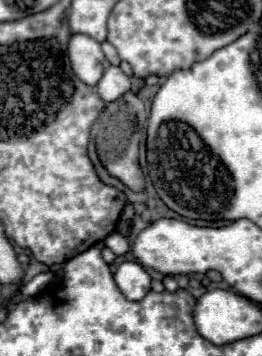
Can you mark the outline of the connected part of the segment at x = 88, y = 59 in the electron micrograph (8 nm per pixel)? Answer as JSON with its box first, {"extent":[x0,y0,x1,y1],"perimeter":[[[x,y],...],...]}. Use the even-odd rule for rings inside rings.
{"extent":[68,34,104,86],"perimeter":[[[72,34],[68,44],[68,56],[74,74],[88,86],[94,86],[104,72],[104,52],[100,42],[86,34]]]}

